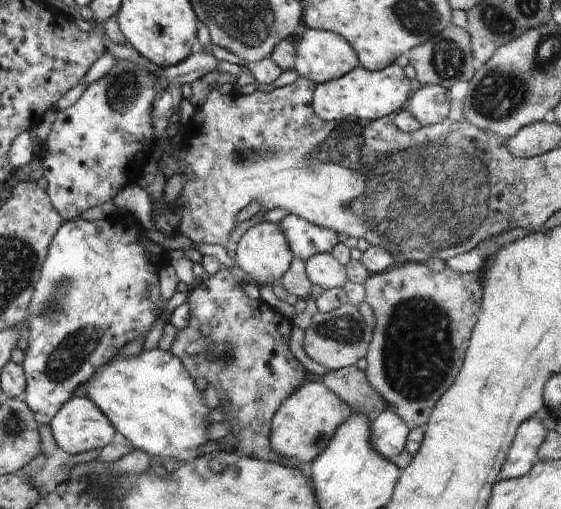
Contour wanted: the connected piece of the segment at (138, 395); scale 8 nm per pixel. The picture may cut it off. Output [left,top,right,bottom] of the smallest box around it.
[83,348,211,465]

